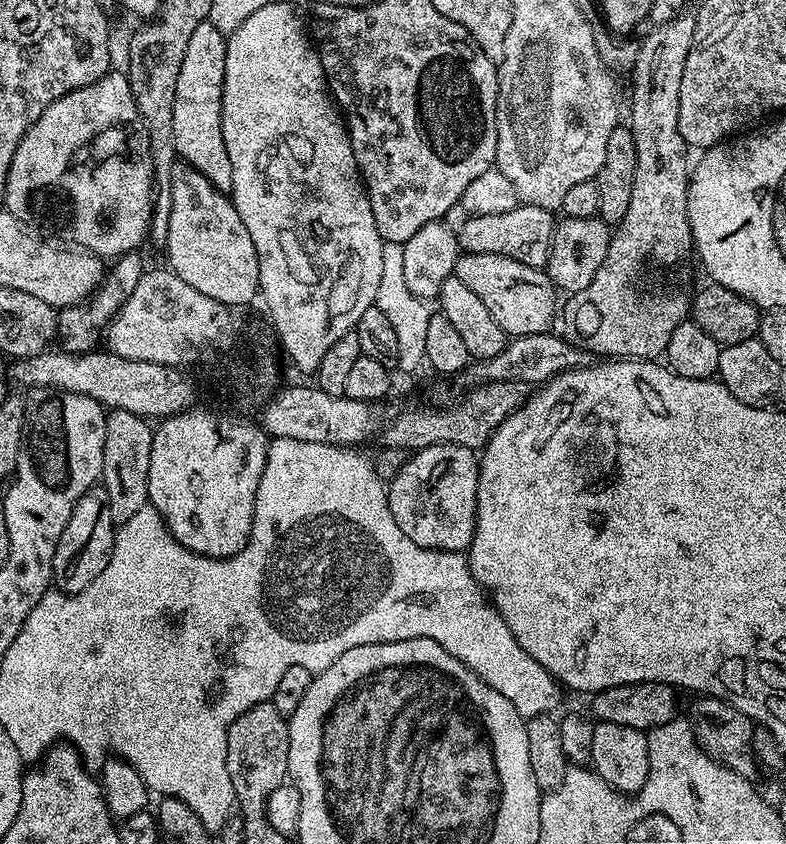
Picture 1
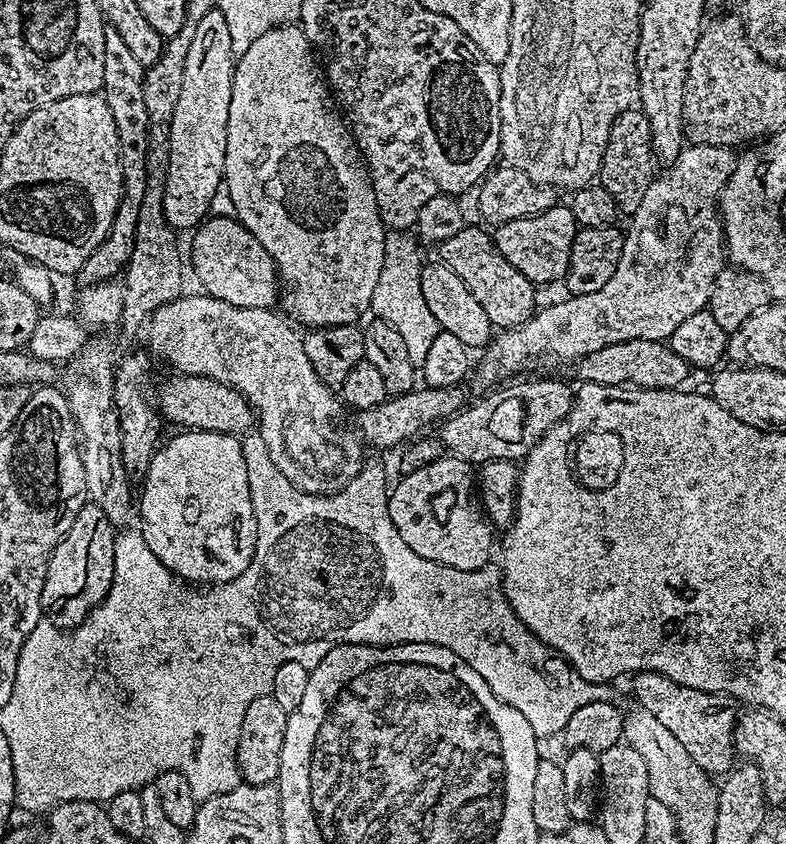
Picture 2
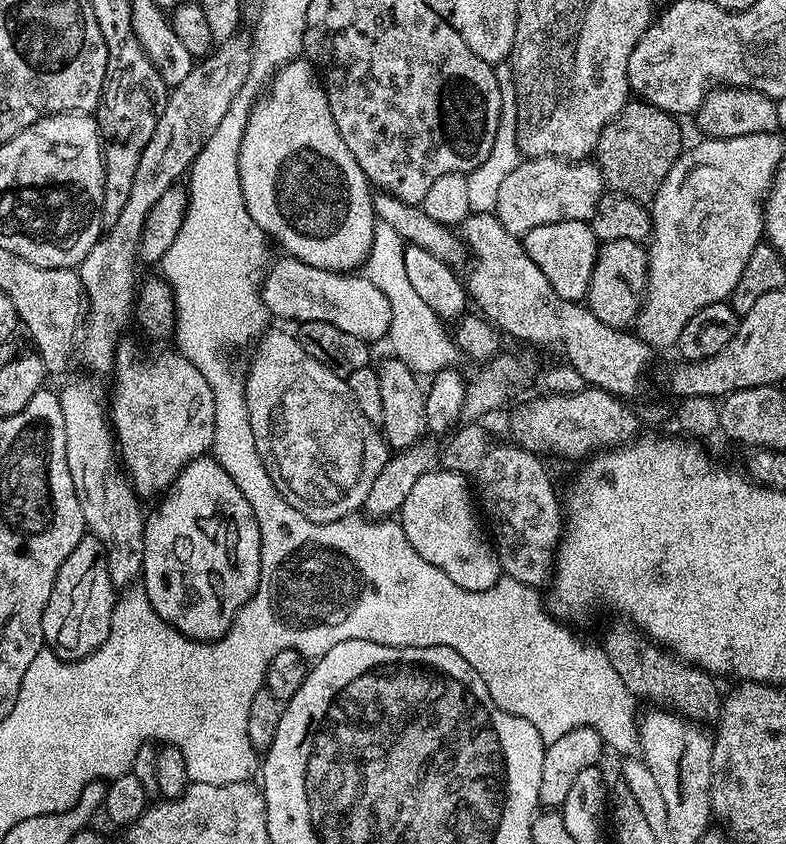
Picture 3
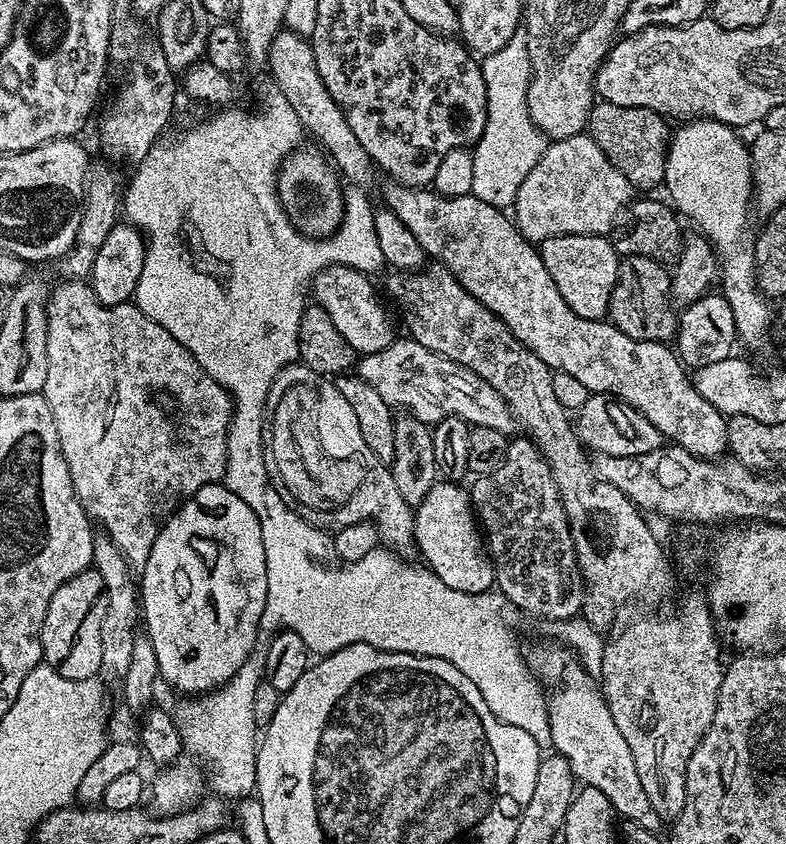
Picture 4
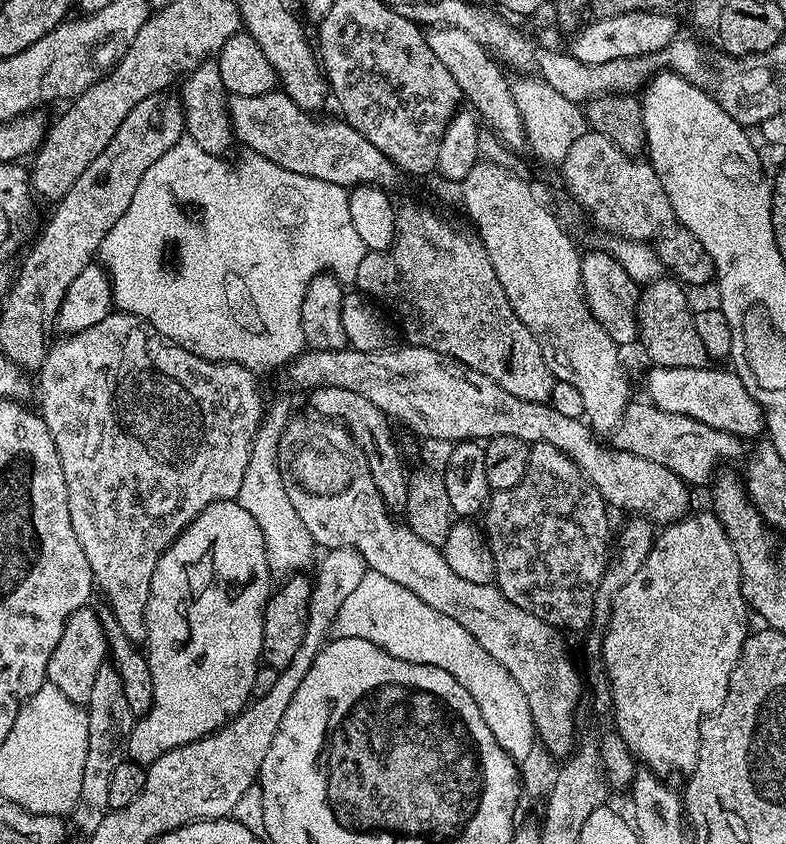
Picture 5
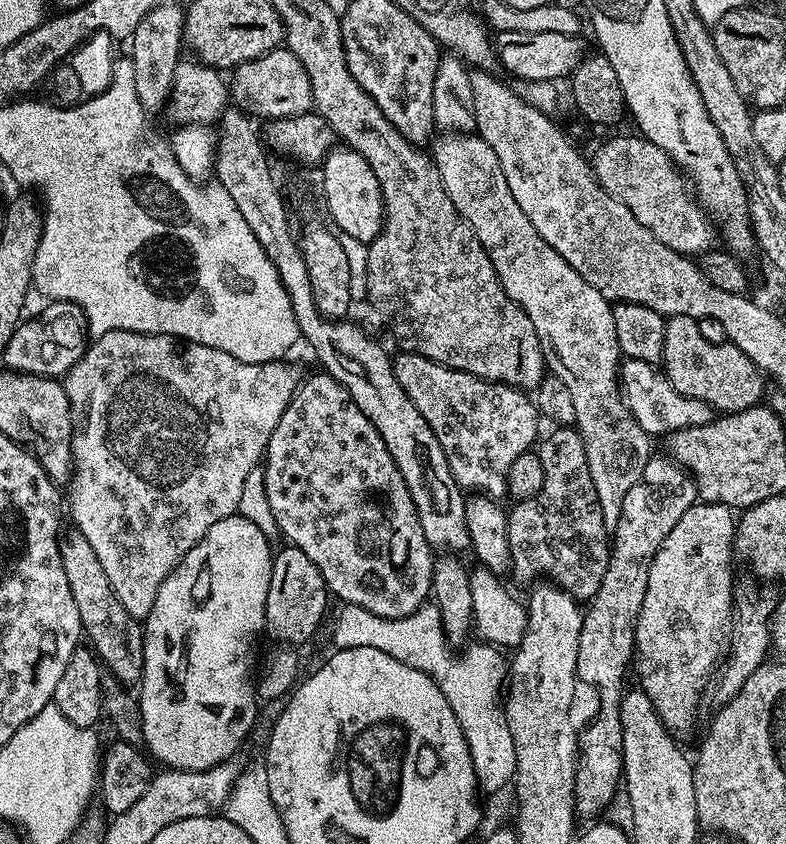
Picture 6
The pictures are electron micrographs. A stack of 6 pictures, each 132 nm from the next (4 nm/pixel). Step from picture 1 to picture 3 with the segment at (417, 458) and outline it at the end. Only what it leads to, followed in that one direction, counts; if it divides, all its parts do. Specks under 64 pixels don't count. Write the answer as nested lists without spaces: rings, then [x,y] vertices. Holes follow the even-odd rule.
[[[443,470],[422,474],[400,507],[398,523],[410,546],[414,546],[414,550],[418,550],[418,554],[422,554],[430,566],[438,566],[438,570],[442,570],[450,582],[462,586],[462,590],[485,592],[500,580],[500,559],[482,527],[469,477]]]

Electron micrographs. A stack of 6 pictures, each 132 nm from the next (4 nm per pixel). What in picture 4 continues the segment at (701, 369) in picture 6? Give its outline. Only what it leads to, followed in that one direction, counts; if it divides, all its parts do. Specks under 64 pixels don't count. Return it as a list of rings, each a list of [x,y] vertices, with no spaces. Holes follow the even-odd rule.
[[[626,256],[620,261],[620,273],[610,298],[608,316],[622,334],[630,334],[630,338],[635,340],[663,344],[671,341],[678,329],[678,308],[671,296],[672,277],[665,265],[650,258]]]

